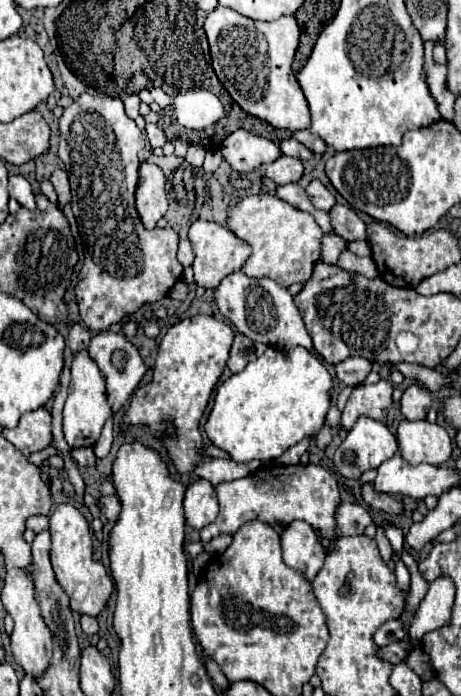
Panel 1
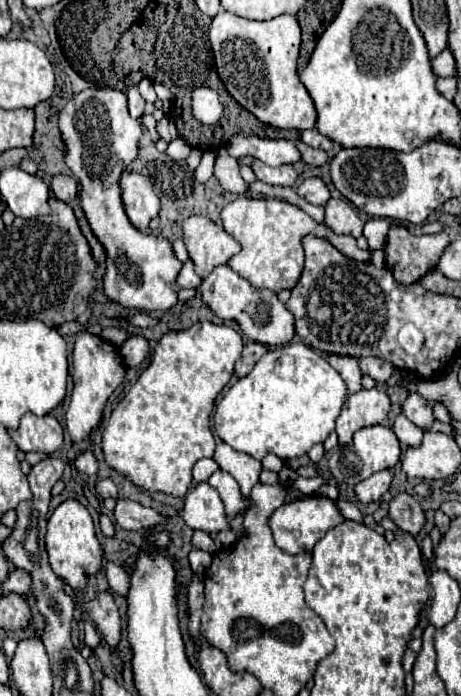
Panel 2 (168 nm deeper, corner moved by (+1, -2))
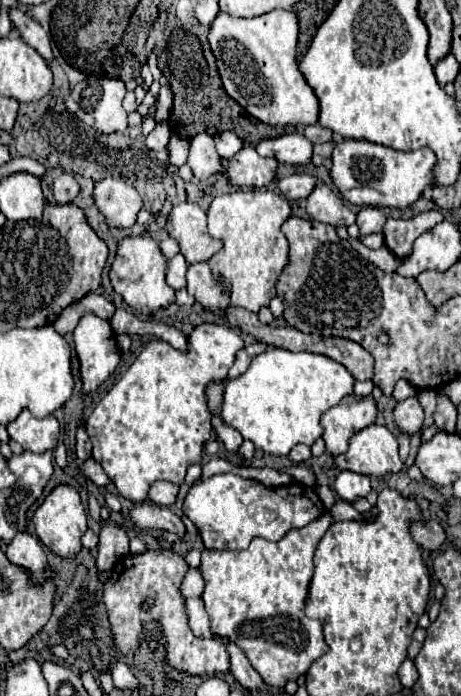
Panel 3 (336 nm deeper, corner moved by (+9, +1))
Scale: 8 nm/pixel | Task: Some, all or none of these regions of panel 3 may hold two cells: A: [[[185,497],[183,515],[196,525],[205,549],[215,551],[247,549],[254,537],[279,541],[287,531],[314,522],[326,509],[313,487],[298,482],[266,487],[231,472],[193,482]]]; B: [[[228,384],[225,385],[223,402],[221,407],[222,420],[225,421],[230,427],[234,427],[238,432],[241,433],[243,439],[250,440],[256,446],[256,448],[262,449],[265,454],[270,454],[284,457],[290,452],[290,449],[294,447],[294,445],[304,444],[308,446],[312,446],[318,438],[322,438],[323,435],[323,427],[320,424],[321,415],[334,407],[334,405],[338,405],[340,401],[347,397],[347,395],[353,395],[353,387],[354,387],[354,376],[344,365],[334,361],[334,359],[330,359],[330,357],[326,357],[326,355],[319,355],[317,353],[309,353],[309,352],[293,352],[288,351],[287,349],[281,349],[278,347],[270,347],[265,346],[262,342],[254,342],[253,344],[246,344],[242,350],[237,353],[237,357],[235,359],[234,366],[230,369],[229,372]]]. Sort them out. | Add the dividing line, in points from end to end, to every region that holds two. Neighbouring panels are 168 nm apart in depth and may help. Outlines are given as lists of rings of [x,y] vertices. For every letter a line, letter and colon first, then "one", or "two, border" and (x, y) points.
A: one
B: two, border (266, 347), (249, 363), (246, 370), (235, 378), (230, 379)

